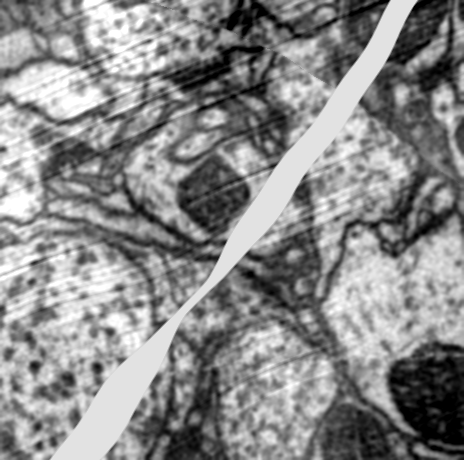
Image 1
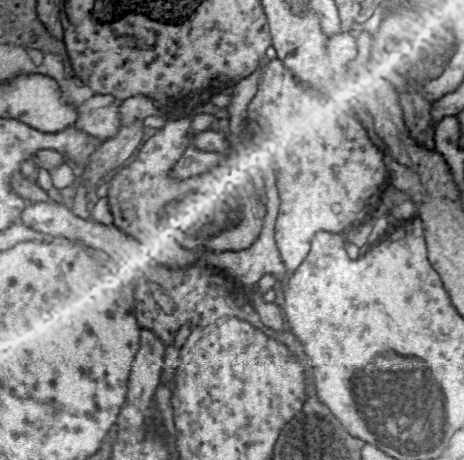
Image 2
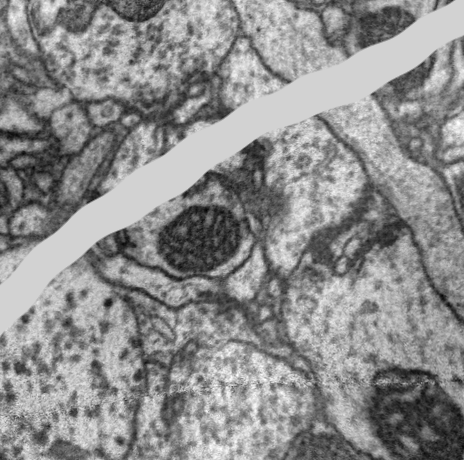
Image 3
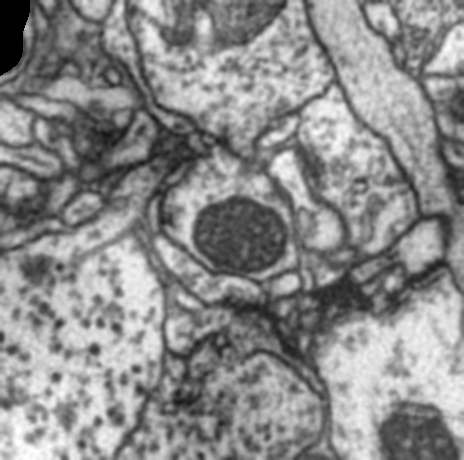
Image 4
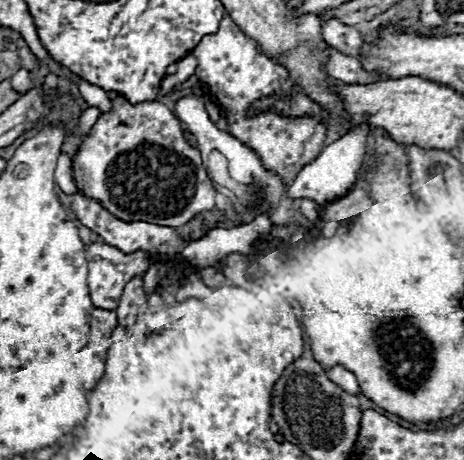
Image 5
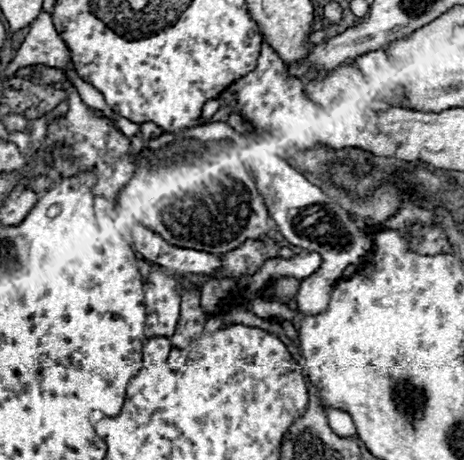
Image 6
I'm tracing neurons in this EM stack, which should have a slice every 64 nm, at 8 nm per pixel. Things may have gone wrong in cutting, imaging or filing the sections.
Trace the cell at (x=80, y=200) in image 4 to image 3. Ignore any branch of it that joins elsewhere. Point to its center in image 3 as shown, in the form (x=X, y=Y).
(x=31, y=220)

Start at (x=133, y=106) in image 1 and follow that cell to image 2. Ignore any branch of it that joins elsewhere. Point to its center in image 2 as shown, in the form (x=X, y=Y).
(x=99, y=117)

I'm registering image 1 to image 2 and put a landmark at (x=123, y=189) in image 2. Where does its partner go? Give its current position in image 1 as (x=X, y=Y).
(x=138, y=170)

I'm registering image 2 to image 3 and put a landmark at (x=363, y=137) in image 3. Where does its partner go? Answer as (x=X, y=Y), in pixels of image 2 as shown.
(x=375, y=120)

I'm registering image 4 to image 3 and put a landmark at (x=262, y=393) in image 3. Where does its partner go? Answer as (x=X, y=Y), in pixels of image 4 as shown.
(x=275, y=406)

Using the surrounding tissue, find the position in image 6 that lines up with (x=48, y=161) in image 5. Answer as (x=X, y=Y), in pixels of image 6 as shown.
(x=88, y=195)

